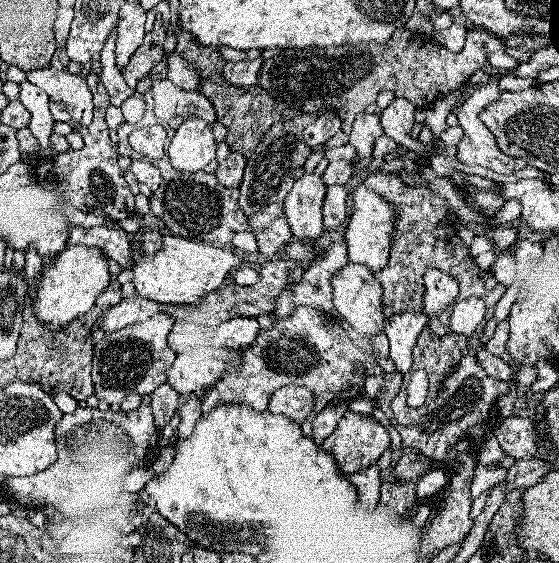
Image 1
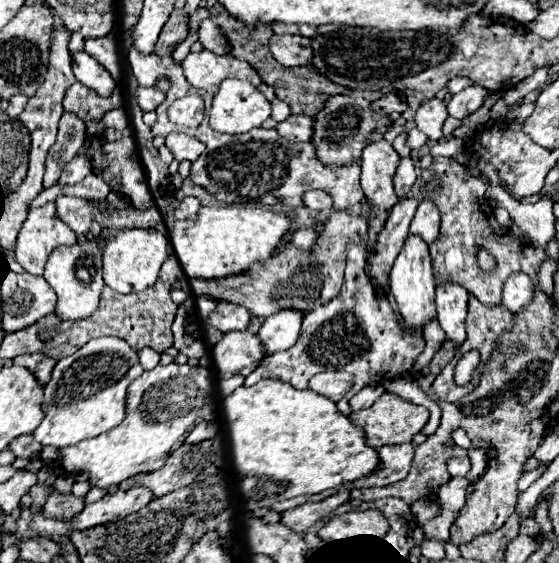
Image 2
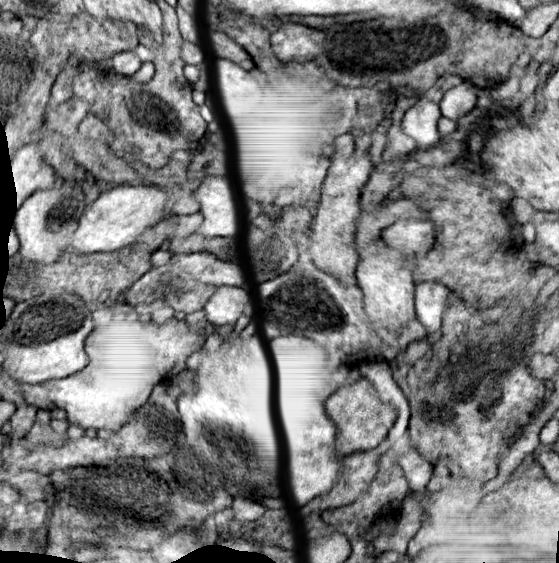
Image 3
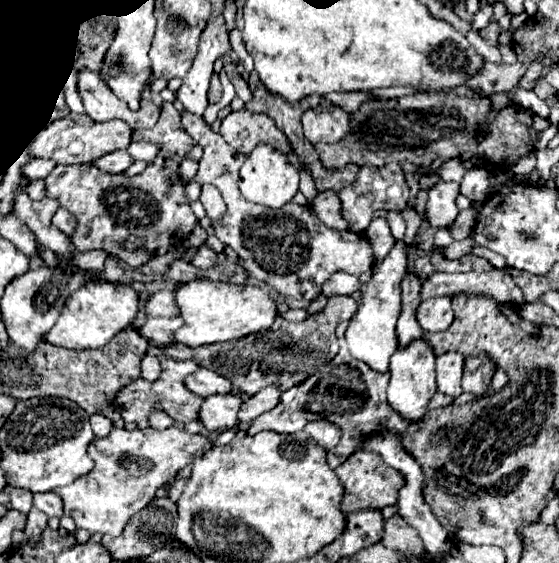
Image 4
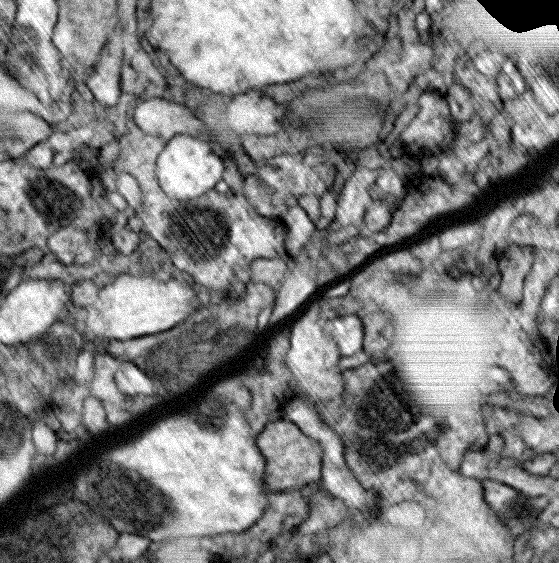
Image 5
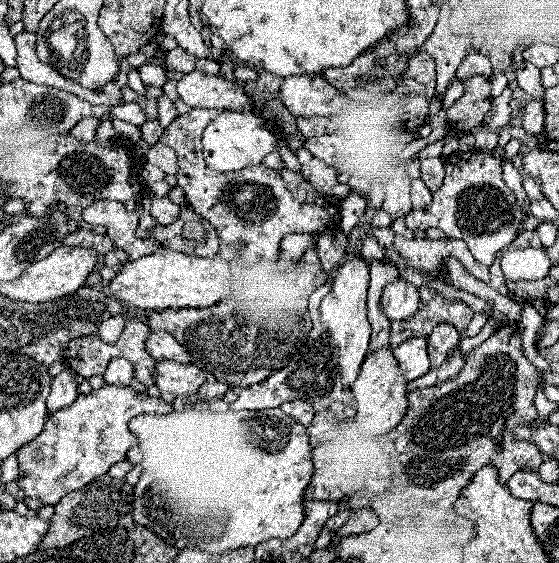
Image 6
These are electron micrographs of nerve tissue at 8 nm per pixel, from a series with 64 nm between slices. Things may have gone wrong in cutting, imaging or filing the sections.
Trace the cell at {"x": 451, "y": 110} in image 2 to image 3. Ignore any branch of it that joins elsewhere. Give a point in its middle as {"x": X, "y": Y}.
{"x": 457, "y": 101}

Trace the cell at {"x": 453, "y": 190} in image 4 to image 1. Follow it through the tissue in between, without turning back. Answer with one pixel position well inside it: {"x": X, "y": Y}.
{"x": 366, "y": 128}

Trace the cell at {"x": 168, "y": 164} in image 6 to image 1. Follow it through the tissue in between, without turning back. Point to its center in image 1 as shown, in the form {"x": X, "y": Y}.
{"x": 146, "y": 174}

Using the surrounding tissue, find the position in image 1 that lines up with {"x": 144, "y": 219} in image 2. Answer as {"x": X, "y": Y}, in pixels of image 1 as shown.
{"x": 84, "y": 238}

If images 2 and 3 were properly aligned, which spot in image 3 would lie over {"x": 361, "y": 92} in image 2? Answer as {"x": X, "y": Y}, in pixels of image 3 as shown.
{"x": 353, "y": 88}

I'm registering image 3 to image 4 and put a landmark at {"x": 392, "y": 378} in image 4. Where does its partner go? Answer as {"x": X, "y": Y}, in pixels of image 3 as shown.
{"x": 365, "y": 298}

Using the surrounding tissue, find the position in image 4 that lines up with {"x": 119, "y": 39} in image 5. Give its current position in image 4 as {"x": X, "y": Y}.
{"x": 210, "y": 51}

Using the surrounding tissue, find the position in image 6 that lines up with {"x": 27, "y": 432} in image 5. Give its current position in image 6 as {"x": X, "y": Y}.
{"x": 48, "y": 381}

